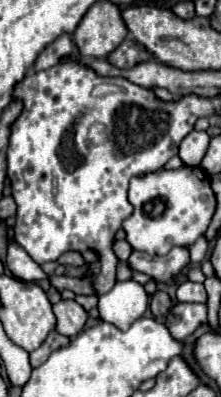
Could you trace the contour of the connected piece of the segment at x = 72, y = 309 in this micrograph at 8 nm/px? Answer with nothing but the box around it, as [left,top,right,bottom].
[53,301,89,337]

